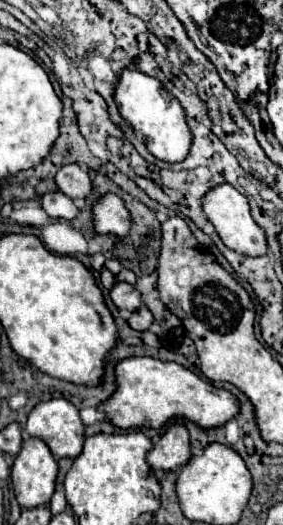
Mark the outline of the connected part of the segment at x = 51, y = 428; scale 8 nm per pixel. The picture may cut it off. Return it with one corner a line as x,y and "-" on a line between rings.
51,399
39,403
27,419
27,433
47,443
51,453
59,457
77,457
83,447
85,431
75,405
67,399

